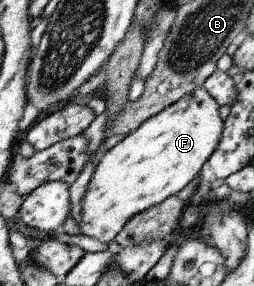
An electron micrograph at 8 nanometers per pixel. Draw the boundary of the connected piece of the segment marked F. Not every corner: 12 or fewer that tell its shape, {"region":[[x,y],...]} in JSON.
{"region":[[198,85],[107,150],[81,234],[109,243],[175,196],[224,119]]}

